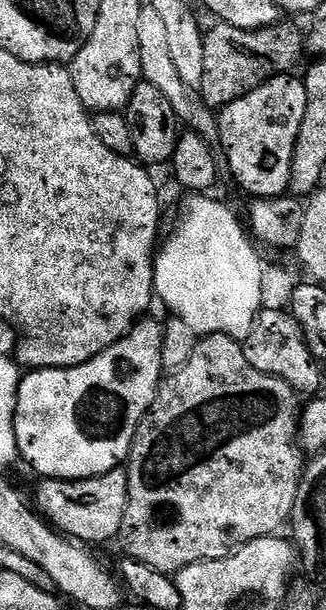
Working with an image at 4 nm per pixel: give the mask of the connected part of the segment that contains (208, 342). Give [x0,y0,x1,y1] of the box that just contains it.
[117,334,304,576]

